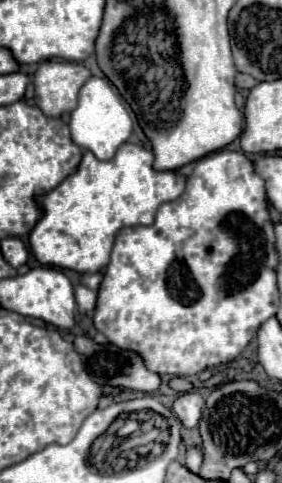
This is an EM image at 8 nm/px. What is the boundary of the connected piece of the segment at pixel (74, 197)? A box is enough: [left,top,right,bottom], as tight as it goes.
[30,142,186,272]

